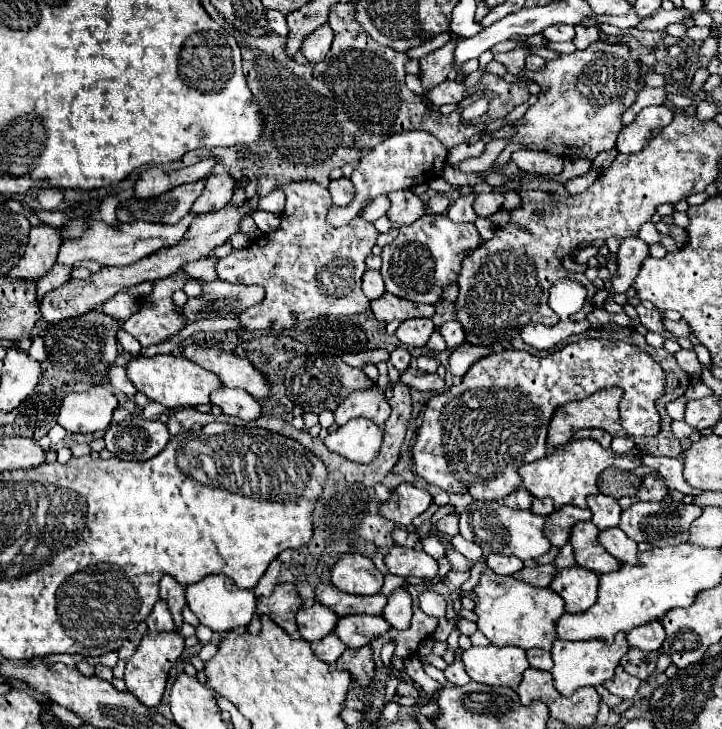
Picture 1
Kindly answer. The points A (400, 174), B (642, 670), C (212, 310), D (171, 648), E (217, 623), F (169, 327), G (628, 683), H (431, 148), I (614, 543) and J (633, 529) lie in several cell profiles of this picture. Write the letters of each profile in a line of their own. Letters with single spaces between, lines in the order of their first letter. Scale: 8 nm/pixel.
A H
B
C
D
E
F
G
I
J

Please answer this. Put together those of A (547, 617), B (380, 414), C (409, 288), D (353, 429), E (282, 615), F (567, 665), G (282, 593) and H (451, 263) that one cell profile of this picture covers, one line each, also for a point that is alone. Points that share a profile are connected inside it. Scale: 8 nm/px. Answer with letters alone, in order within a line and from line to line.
A
B
C H
D
E G
F

